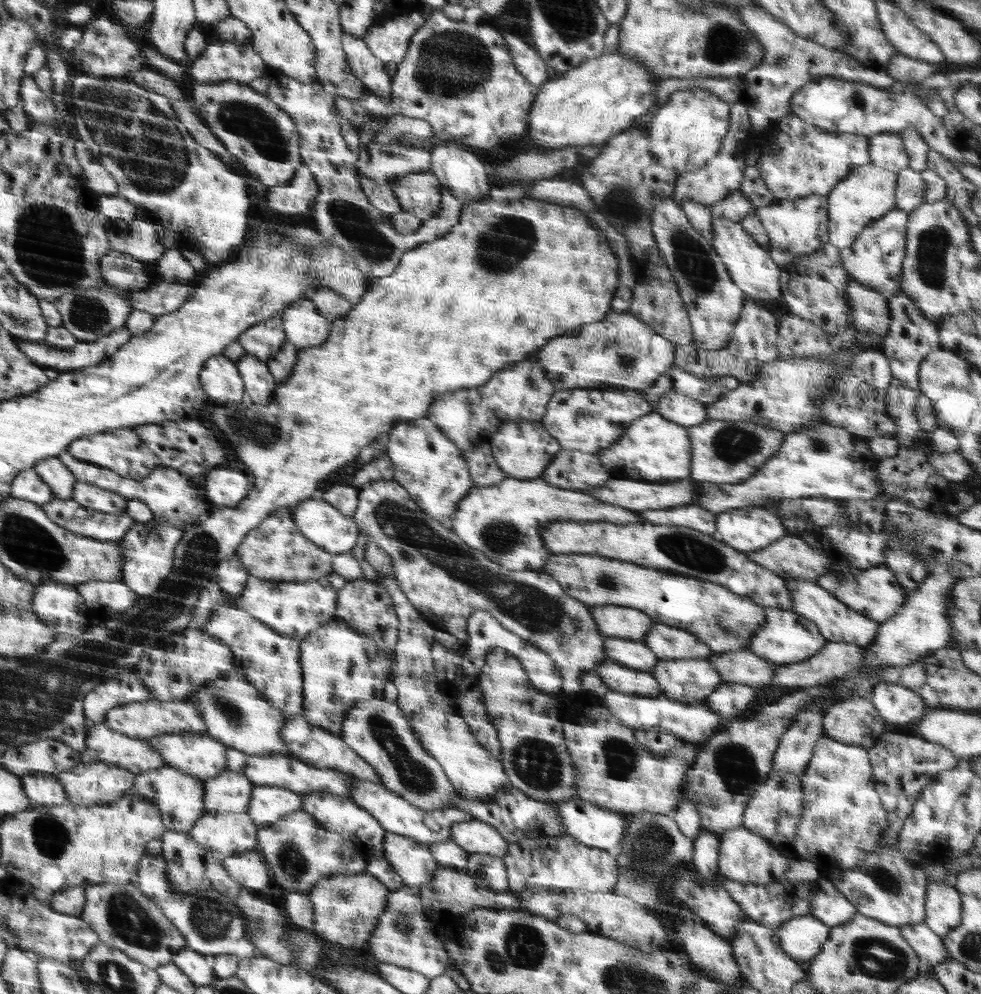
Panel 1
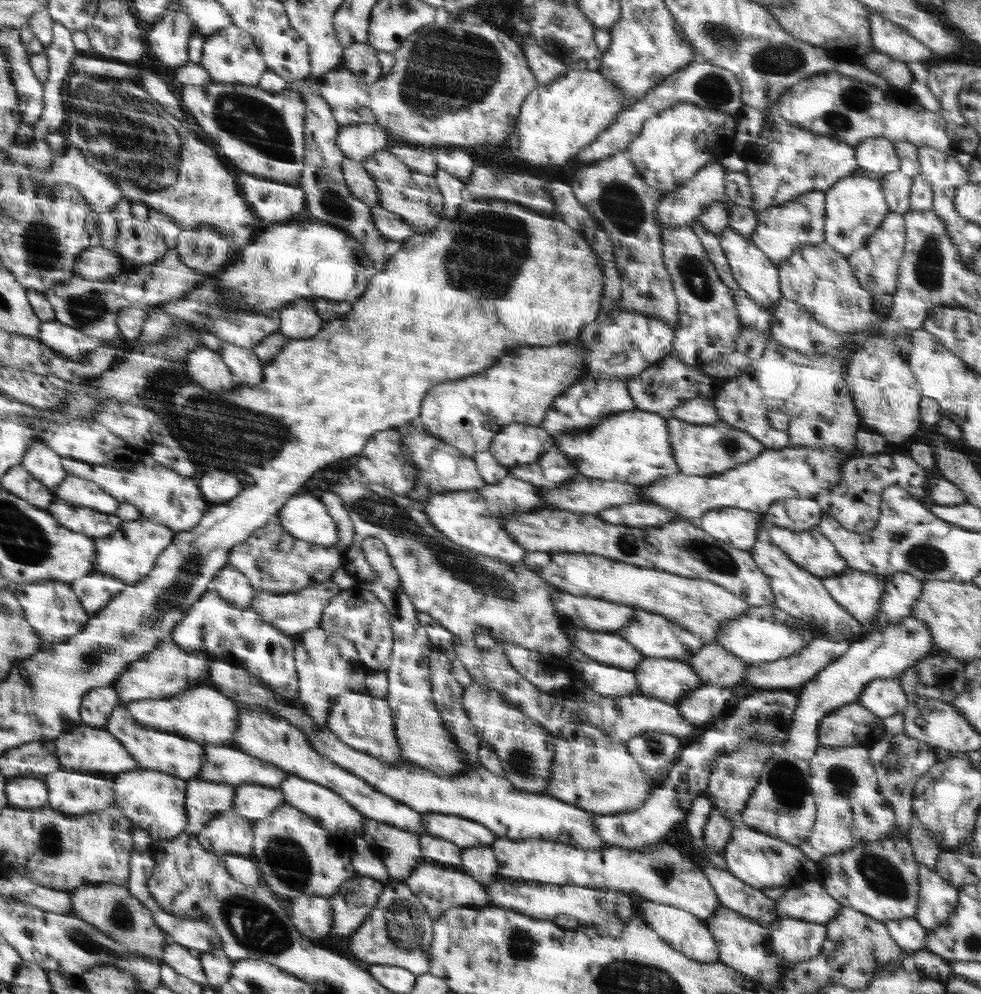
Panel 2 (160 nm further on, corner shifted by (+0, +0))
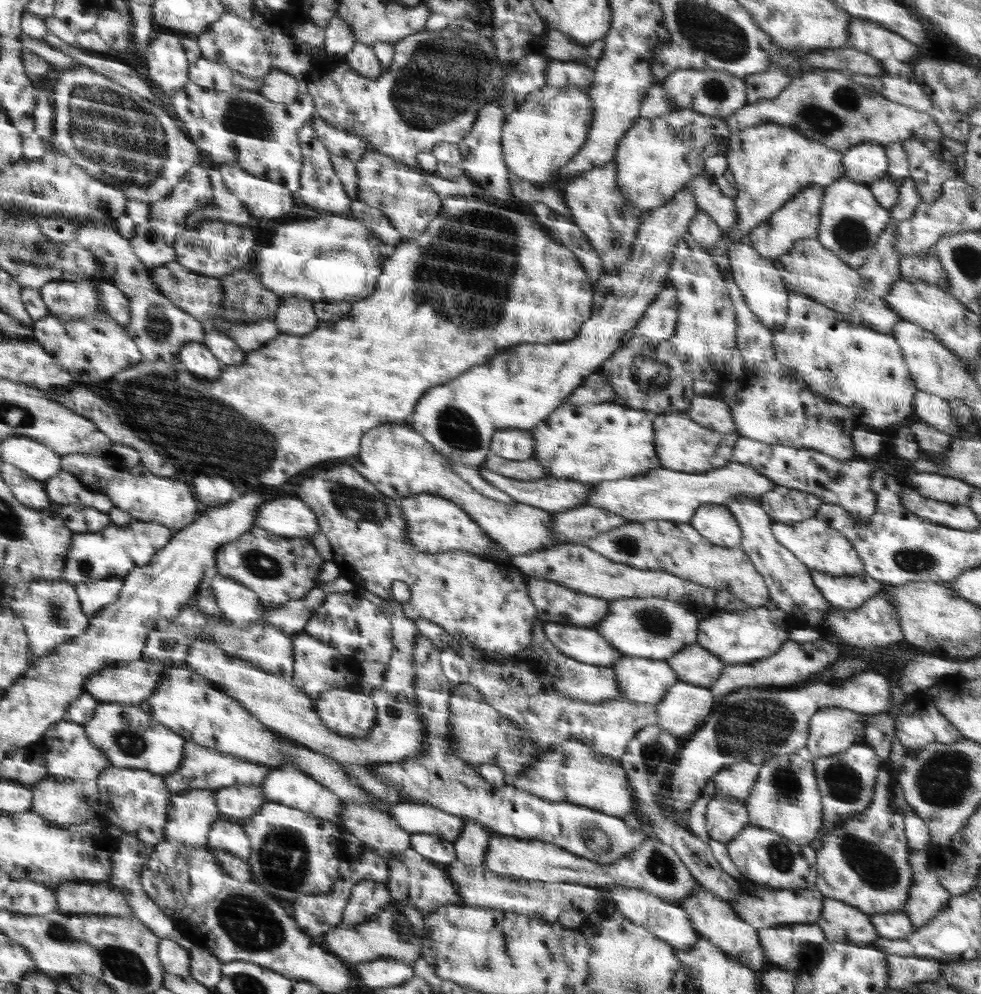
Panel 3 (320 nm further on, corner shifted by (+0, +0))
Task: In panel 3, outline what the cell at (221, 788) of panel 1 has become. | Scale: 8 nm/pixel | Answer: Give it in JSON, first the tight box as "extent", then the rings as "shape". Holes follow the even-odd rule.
{"extent":[166,790,219,848],"shape":[[[192,790],[172,797],[166,841],[176,841],[192,848],[207,847],[211,826],[219,816],[216,790]]]}

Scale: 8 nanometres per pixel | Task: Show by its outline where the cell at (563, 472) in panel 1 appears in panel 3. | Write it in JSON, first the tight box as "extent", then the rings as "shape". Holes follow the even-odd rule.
{"extent":[483,454,549,481],"shape":[[[489,454],[483,466],[498,474],[506,475],[508,478],[520,479],[521,481],[531,481],[549,476],[547,470],[534,457],[524,461],[512,461]]]}

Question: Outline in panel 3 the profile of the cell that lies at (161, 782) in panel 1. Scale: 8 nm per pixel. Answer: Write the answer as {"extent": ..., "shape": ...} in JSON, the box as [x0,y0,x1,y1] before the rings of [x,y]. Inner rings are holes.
{"extent":[96,767,173,847],"shape":[[[110,767],[103,770],[96,781],[100,790],[100,805],[102,806],[98,818],[101,822],[119,826],[124,833],[136,835],[139,839],[143,839],[145,843],[149,843],[151,847],[164,840],[167,822],[170,820],[170,815],[167,812],[172,809],[171,800],[173,796],[172,792],[168,791],[166,779],[163,778],[163,775],[136,768]]]}

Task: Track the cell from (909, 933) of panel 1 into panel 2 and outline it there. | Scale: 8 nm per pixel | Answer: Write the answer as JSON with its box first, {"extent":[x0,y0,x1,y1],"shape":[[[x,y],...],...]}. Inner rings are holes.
{"extent":[883,917,928,951],"shape":[[[914,917],[887,920],[883,923],[892,940],[902,949],[922,951],[928,941],[928,929],[920,926]]]}

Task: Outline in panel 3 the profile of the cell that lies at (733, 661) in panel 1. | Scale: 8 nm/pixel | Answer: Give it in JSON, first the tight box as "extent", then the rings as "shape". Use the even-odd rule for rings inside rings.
{"extent":[666,642,729,688],"shape":[[[697,642],[668,658],[666,663],[671,664],[672,670],[679,675],[680,682],[708,688],[720,678],[722,670],[729,665],[720,661],[716,655],[708,653]]]}

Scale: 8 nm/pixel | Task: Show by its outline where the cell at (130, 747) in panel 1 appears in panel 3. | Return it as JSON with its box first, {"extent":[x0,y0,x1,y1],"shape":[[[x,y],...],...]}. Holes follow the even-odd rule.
{"extent":[37,721,112,780],"shape":[[[60,721],[44,734],[43,739],[37,742],[47,761],[47,776],[83,778],[97,780],[100,773],[112,767],[107,755],[100,750],[95,742],[88,739],[84,726],[76,722]]]}

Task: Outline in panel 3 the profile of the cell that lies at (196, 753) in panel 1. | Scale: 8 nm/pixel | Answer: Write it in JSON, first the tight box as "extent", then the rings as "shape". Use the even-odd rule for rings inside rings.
{"extent":[84,701,187,775],"shape":[[[102,701],[95,708],[96,714],[84,724],[88,739],[103,750],[112,767],[136,768],[167,775],[179,770],[183,762],[183,748],[187,740],[175,731],[162,726],[139,705]]]}

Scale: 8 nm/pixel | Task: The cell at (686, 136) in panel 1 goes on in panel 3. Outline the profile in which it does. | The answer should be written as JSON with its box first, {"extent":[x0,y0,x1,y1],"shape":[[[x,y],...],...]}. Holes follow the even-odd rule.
{"extent":[613,109,734,215],"shape":[[[675,109],[663,116],[656,118],[639,117],[634,125],[627,130],[613,160],[619,168],[620,193],[642,213],[648,215],[654,209],[666,205],[672,198],[683,190],[698,174],[705,172],[704,161],[710,156],[724,153],[728,146],[729,138],[734,133],[727,126],[727,121],[722,117],[700,114],[694,109]]]}

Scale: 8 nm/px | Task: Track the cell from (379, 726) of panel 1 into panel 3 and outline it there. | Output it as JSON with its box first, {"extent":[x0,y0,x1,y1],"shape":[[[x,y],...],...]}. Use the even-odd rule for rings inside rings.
{"extent":[314,689,379,738],"shape":[[[332,689],[314,704],[327,728],[344,737],[366,738],[379,721],[370,690]]]}

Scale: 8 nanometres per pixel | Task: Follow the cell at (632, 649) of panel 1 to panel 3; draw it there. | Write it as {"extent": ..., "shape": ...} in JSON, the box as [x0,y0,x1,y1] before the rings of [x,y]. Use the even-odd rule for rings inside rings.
{"extent":[543,623,624,667],"shape":[[[545,623],[543,629],[546,637],[560,653],[576,661],[611,667],[624,658],[624,655],[592,626]]]}

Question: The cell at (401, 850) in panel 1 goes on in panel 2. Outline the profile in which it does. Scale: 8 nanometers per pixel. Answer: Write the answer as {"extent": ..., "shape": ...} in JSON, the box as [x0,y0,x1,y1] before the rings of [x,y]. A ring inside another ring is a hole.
{"extent":[363,817,425,879],"shape":[[[368,817],[363,820],[363,839],[379,853],[394,879],[409,877],[425,858],[416,833]]]}

